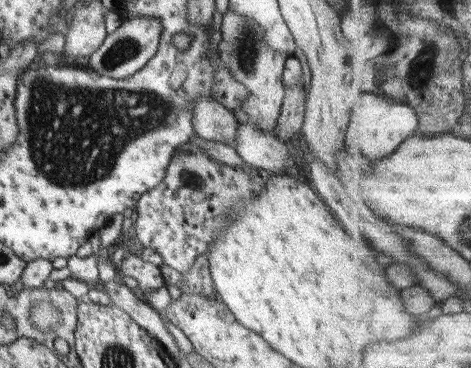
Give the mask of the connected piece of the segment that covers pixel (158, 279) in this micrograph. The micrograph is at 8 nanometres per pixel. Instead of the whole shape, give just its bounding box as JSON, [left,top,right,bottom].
[119,251,166,297]

